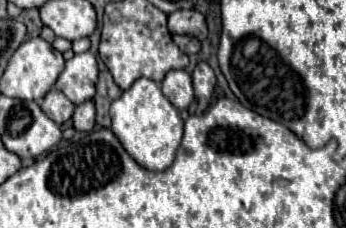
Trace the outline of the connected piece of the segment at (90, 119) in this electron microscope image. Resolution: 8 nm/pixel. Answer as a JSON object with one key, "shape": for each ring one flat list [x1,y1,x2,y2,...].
{"shape":[[86,101,84,105,78,105,72,115,72,123,76,131,92,131,96,125,96,115,94,115,94,101]]}

